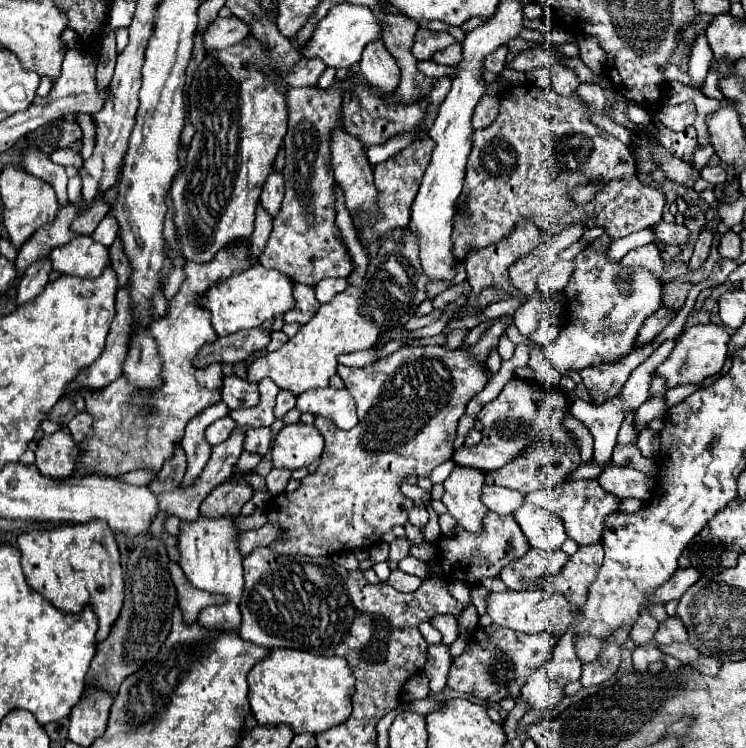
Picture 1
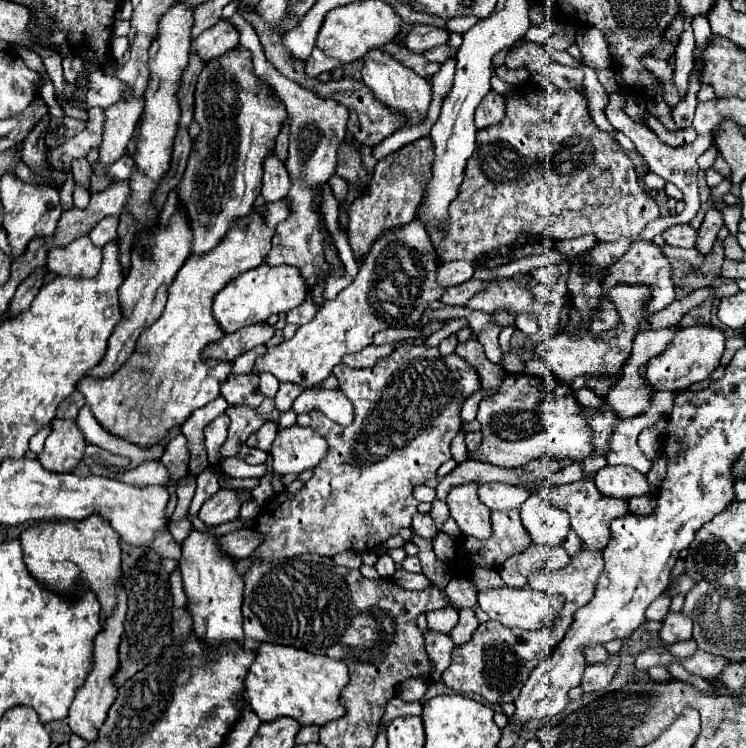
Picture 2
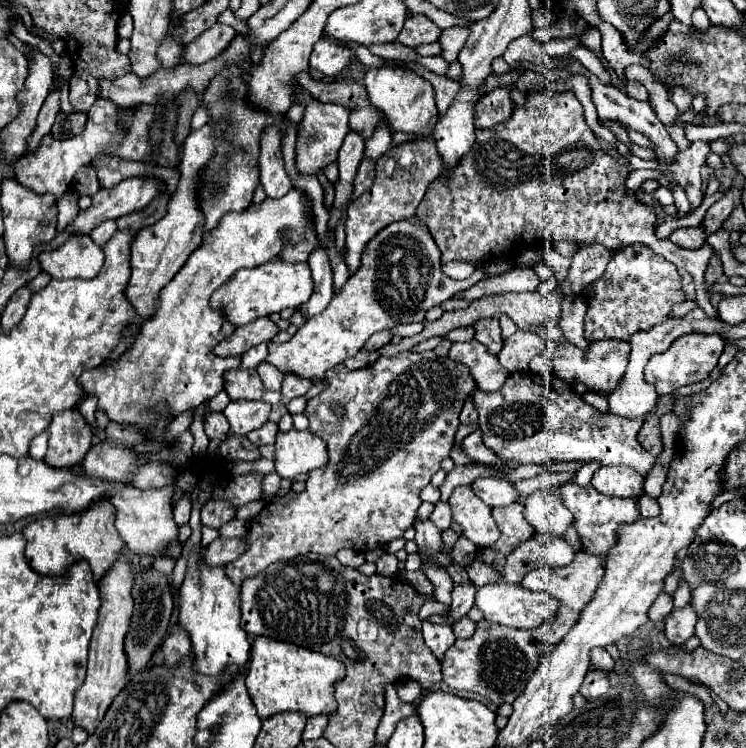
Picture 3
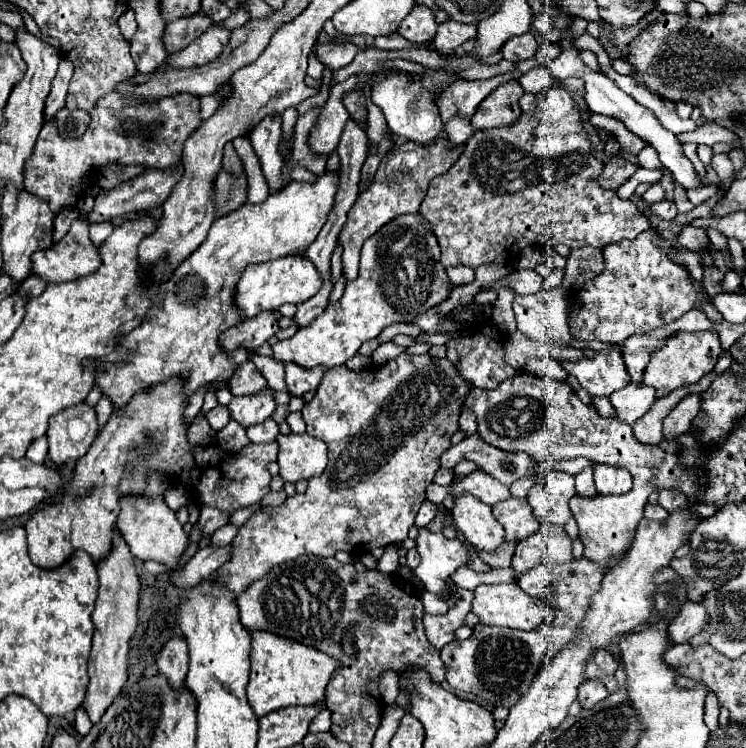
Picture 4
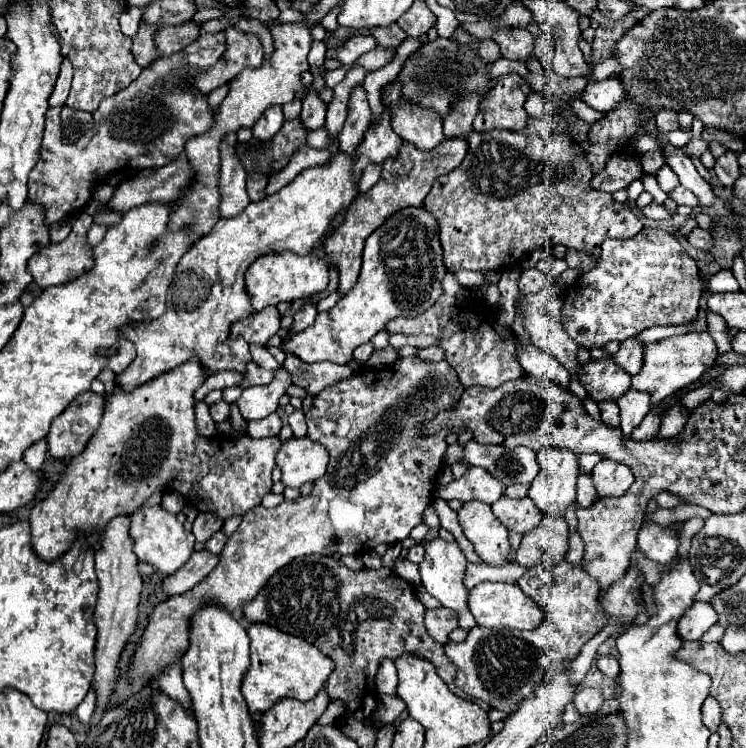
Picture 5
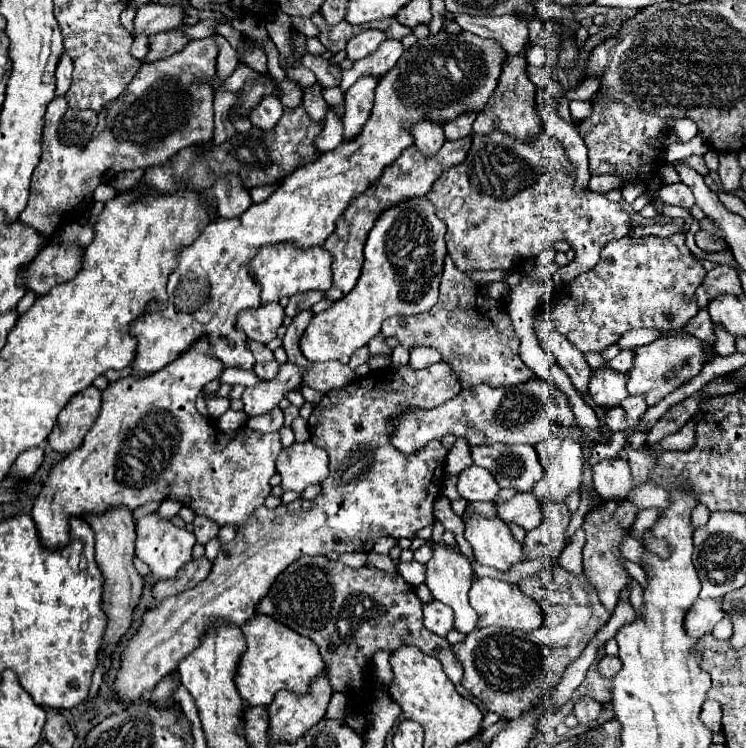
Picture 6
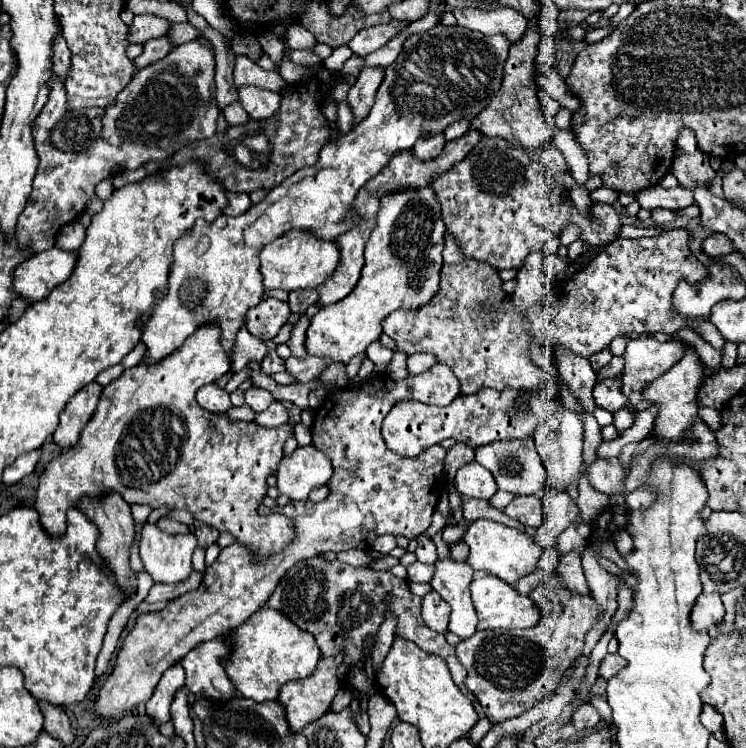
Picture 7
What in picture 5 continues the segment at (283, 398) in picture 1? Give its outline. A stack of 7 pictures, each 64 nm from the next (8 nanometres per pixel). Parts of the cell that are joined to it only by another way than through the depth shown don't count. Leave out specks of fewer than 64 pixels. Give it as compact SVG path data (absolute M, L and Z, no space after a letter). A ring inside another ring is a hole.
M286 354L286 362L284 368L288 372L292 372L294 376L294 384L304 386L312 396L320 394L324 388L348 380L354 370L346 364L334 364L334 362L320 362L320 364L308 364L302 362L296 354Z

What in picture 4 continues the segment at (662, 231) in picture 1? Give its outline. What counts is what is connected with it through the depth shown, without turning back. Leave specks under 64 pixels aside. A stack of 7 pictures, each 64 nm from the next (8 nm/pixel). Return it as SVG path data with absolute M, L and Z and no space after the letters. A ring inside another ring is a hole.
M686 226L680 234L680 244L686 246L688 250L704 250L706 246L710 246L710 240L708 240L708 234L704 228L694 228L694 226Z

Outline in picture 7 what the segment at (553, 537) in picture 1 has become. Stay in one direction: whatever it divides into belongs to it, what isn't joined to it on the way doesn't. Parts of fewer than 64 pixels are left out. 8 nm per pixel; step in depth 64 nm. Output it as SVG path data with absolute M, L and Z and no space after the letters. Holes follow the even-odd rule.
M672 230L662 232L654 238L636 238L636 240L624 240L618 238L608 248L604 248L588 266L582 270L576 280L570 280L570 284L562 284L562 294L550 294L530 306L526 312L522 312L512 296L502 290L502 278L494 266L488 262L478 262L476 258L464 256L464 252L458 246L458 240L454 234L446 232L446 246L444 246L444 266L442 266L442 280L440 288L434 294L434 298L420 306L420 308L400 308L392 312L384 322L384 332L396 342L396 348L404 352L406 356L412 356L416 352L428 352L436 356L440 364L446 364L454 370L456 378L460 380L460 394L476 394L480 388L494 388L494 390L546 390L554 396L554 418L558 418L558 426L550 426L548 422L540 422L534 432L536 446L540 448L542 462L548 470L546 486L552 486L552 490L568 488L574 482L574 476L578 474L582 466L582 422L580 418L566 408L562 400L562 384L558 378L550 378L532 358L530 348L532 344L538 344L542 350L548 348L548 340L554 338L556 346L564 346L562 350L570 350L578 356L590 358L592 354L604 350L614 336L618 334L654 334L664 332L672 334L680 330L680 322L672 322L672 292L680 278L688 278L688 282L698 282L704 278L706 266L692 256L688 248L688 234L686 230Z

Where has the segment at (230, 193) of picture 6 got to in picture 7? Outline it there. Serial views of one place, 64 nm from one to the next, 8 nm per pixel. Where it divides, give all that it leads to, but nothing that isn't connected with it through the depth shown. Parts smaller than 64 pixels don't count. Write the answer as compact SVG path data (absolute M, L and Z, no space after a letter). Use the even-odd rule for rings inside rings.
M230 194L230 206L224 210L226 216L238 216L252 206L248 194Z

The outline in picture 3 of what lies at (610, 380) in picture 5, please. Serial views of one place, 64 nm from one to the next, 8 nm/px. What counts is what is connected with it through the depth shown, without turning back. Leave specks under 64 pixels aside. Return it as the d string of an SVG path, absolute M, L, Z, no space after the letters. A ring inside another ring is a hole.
M600 340L592 342L588 352L582 352L574 344L560 344L558 348L550 348L544 352L544 356L552 362L554 372L564 382L582 382L590 392L598 394L610 394L624 378L624 370L628 364L628 342L622 340Z

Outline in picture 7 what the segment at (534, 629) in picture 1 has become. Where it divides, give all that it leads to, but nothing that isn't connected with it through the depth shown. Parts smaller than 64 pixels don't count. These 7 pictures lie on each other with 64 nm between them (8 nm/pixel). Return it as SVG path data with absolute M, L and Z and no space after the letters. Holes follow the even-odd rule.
M482 576L470 584L470 594L474 608L478 612L478 630L488 628L532 628L538 622L540 612L528 596L518 594L504 580L494 576Z

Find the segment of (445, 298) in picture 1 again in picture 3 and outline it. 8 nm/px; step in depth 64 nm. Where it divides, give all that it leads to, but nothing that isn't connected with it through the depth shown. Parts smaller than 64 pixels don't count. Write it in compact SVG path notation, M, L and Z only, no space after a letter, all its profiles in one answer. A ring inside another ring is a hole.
M512 268L506 274L500 274L496 278L484 278L472 288L462 292L462 298L476 300L482 296L492 294L504 294L504 292L536 292L540 286L540 280L532 268Z

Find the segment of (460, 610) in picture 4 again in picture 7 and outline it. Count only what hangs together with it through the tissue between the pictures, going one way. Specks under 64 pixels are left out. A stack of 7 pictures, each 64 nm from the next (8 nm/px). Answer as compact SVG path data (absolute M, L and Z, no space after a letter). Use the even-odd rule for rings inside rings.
M430 590L422 598L422 618L424 618L424 622L432 630L436 630L440 634L446 634L448 616L450 616L450 606L440 598L440 594L436 594L436 590Z

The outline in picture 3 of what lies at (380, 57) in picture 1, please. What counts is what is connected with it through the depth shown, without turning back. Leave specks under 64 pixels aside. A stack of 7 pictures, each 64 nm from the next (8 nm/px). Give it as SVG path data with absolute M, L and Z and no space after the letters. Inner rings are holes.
M386 66L386 68L370 68L364 76L364 86L368 90L368 98L372 106L376 106L388 126L394 132L404 132L416 138L426 138L434 132L438 124L438 108L434 104L434 88L428 80L418 76L416 72L404 68L404 66Z

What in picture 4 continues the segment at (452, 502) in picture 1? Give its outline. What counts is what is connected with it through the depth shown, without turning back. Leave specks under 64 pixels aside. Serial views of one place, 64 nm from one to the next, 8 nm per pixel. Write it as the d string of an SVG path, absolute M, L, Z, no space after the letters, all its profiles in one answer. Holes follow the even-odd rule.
M468 494L464 498L456 498L452 518L454 526L478 552L494 554L504 544L504 528L494 518L492 508L476 496Z

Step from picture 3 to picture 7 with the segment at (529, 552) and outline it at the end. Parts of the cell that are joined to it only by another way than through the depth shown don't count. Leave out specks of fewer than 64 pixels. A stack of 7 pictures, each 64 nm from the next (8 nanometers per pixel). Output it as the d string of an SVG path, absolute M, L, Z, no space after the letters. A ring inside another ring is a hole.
M546 490L544 494L544 524L538 528L534 540L544 548L556 548L556 538L580 514L576 502L566 490Z

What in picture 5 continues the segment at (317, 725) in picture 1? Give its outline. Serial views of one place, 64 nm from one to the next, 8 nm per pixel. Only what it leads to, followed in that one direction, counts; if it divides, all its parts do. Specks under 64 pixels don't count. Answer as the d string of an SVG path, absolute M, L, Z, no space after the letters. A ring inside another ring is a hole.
M252 622L248 628L246 628L248 636L250 636L250 666L248 666L248 672L244 674L244 680L242 680L242 696L246 698L246 704L248 704L248 710L250 714L262 714L266 710L270 710L280 698L298 698L298 700L310 700L316 696L316 692L326 684L328 680L328 674L332 672L332 660L326 658L324 654L320 654L320 650L316 650L316 646L308 644L304 638L298 638L298 636L292 636L288 632L282 632L270 624L264 624L264 622Z

